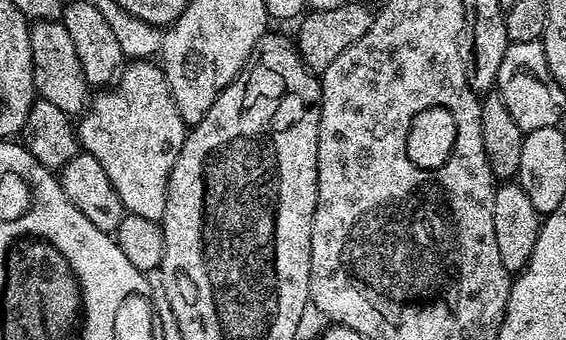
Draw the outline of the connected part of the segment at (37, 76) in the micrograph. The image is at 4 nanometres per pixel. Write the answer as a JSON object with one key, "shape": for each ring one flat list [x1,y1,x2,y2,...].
{"shape":[[53,18,31,25,30,58,34,62,34,86,39,99,54,102,69,118,79,117,90,103,90,85,86,74,82,74,82,62,78,62,74,42,63,22]]}

